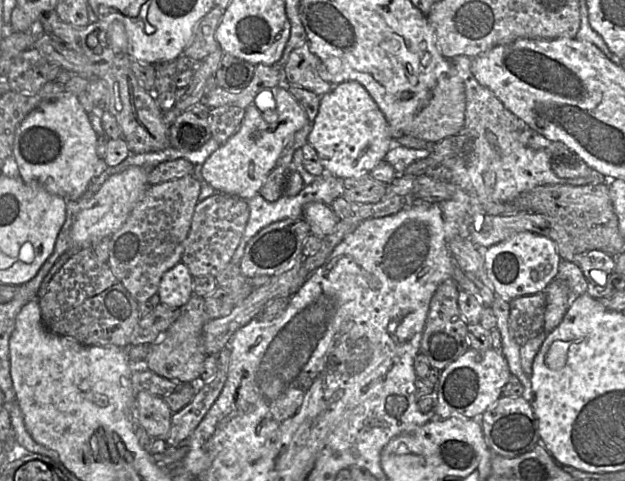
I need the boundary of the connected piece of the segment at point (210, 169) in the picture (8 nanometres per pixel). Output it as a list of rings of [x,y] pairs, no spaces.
[[[284,87],[269,88],[276,101],[276,113],[266,115],[253,102],[245,109],[238,131],[215,150],[202,166],[203,179],[216,192],[245,200],[256,196],[269,173],[278,165],[279,157],[293,135],[310,120],[303,107]]]

